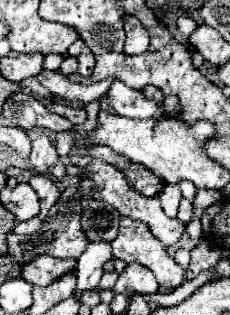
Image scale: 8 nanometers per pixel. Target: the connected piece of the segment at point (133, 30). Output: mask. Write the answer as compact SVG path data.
M124 17L124 29L126 29L126 55L140 55L148 49L148 31L136 17Z

